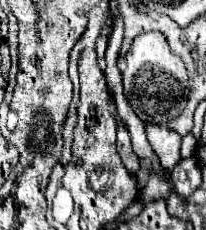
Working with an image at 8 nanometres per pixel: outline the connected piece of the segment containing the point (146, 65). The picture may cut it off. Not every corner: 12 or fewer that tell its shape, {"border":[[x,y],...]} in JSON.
{"border":[[162,32],[134,38],[124,94],[146,124],[166,124],[190,96],[184,62]]}

